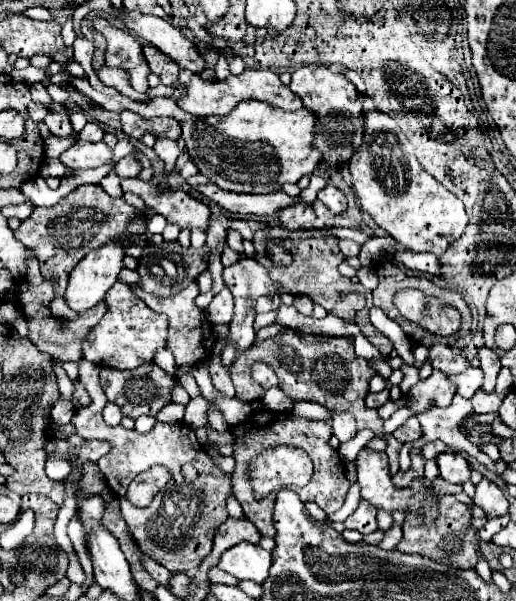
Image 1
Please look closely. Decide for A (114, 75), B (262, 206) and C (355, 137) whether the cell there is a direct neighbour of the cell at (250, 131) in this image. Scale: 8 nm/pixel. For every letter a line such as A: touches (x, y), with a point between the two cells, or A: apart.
A: touches (130, 96)
B: touches (242, 192)
C: touches (314, 130)

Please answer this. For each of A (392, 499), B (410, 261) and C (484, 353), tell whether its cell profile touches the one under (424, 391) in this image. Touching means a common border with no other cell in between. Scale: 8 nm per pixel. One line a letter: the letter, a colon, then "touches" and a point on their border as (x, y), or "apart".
A: apart
B: apart
C: apart

